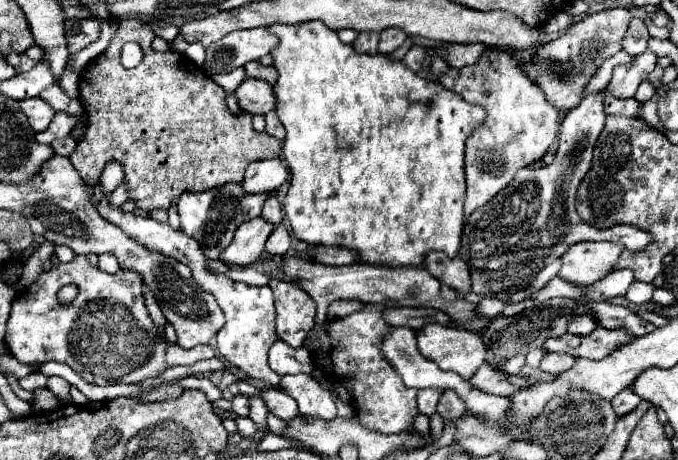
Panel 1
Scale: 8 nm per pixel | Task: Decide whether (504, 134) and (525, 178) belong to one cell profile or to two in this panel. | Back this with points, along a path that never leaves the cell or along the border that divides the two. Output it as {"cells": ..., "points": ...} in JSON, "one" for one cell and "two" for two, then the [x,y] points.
{"cells":"two","points":[[501,191],[504,190],[504,187],[508,186],[508,183],[512,182],[512,179],[515,178],[516,173],[520,169],[540,164]]}

